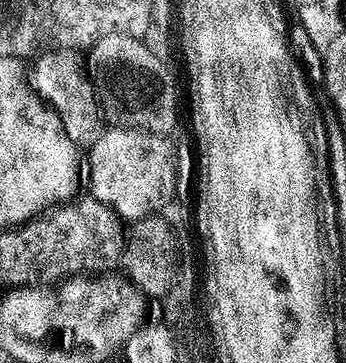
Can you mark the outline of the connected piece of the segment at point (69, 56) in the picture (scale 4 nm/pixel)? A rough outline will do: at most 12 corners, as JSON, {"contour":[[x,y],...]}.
{"contour":[[77,50],[39,54],[30,84],[77,147],[104,134]]}

